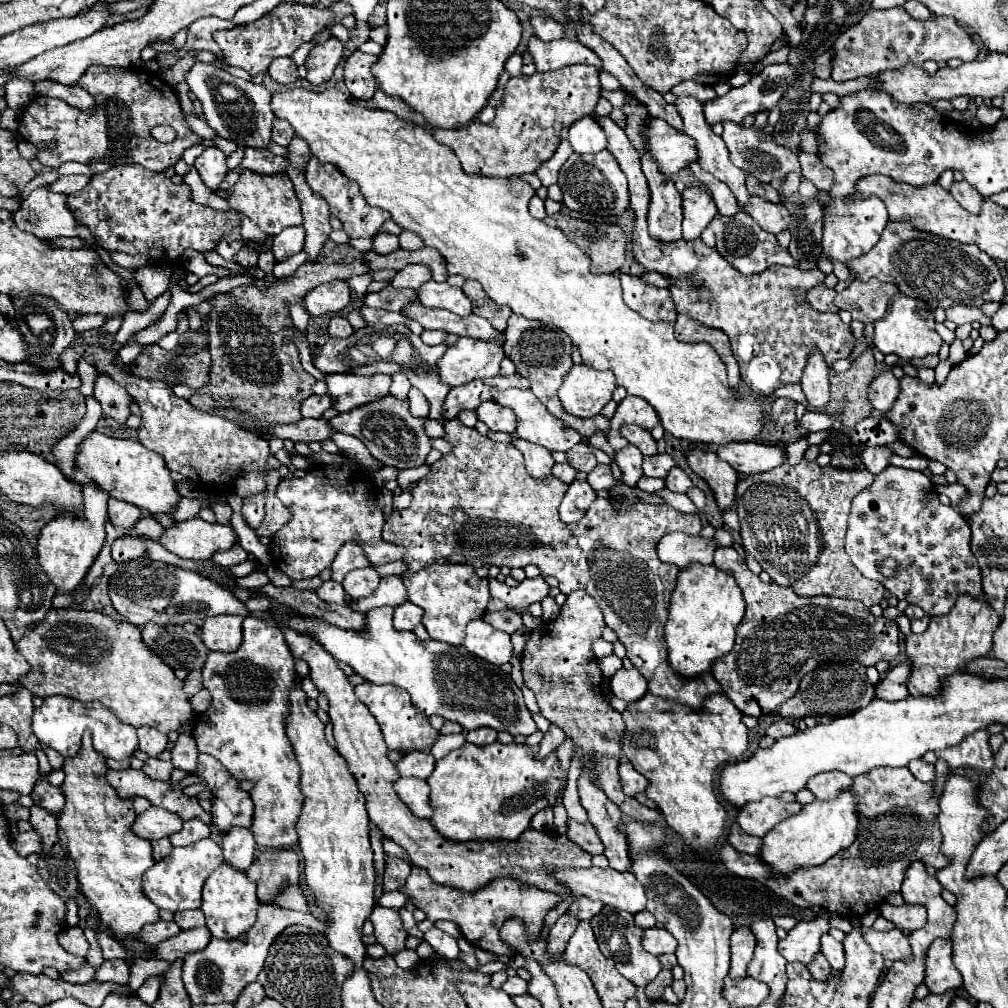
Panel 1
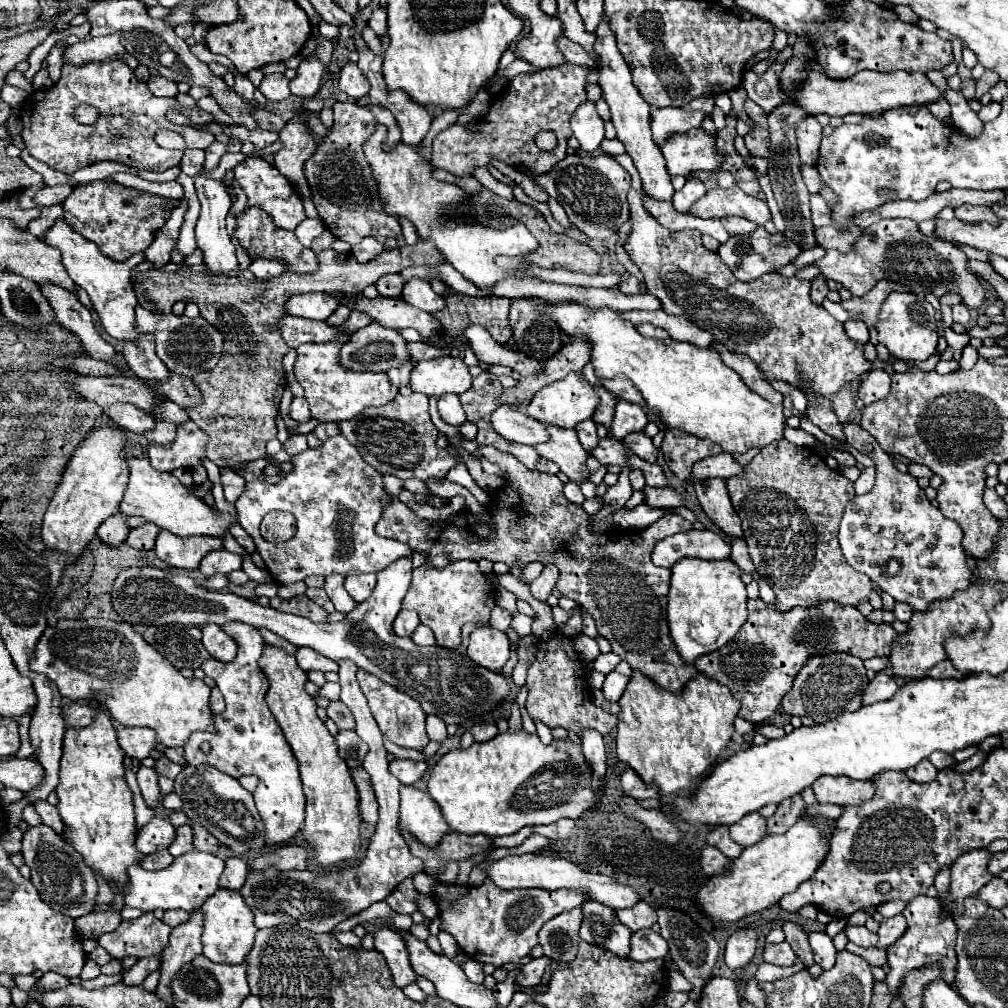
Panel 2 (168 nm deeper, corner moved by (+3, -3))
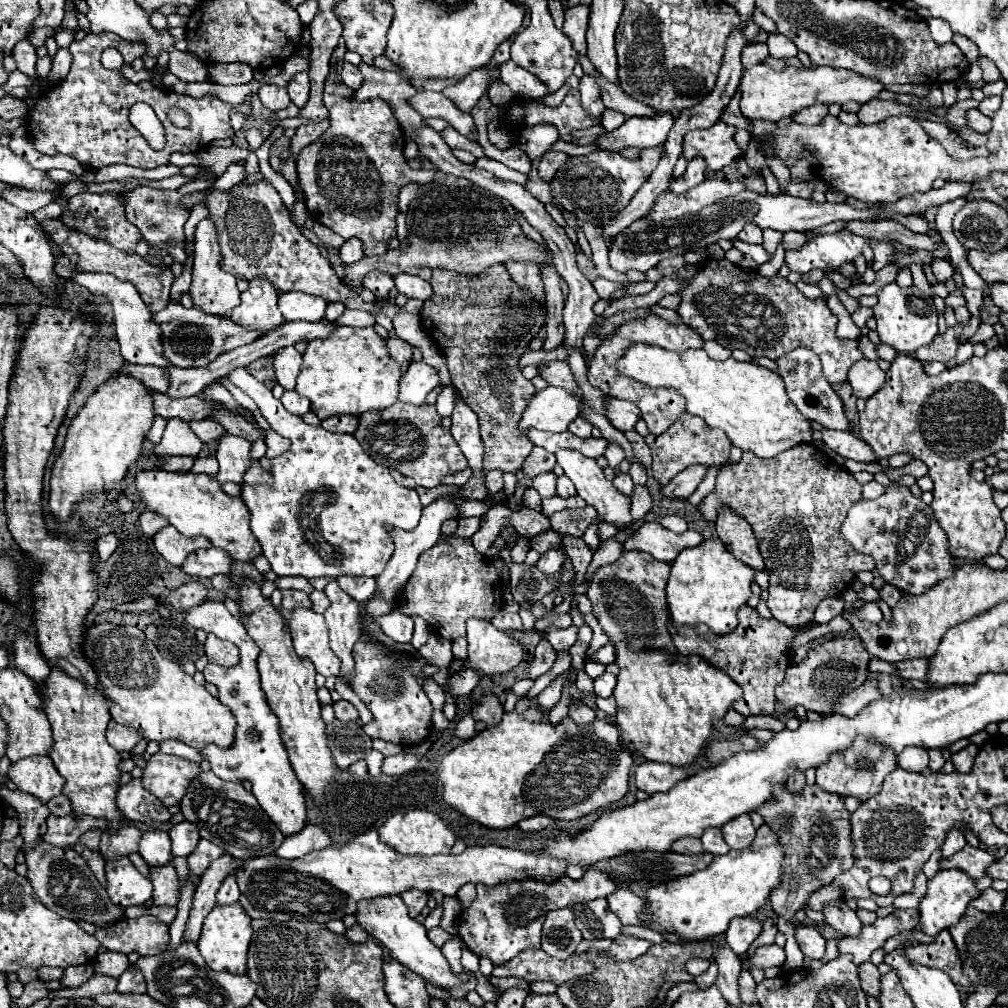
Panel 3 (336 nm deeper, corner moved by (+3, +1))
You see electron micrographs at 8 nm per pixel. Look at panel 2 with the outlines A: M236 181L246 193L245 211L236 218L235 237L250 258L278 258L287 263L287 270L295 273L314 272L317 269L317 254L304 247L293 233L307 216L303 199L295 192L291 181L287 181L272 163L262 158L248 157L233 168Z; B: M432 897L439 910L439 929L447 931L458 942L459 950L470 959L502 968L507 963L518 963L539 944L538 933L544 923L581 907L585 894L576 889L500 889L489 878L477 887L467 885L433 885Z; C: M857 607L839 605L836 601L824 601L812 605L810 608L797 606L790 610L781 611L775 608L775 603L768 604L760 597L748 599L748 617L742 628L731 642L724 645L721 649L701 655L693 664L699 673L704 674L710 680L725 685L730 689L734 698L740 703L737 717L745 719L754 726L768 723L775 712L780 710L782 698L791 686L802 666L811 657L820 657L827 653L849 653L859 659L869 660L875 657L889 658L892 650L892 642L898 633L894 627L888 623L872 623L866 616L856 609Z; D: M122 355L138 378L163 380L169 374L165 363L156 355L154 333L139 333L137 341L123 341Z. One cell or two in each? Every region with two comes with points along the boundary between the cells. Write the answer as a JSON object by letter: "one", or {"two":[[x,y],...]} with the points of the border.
{"A":{"two":[[246,208],[260,208],[280,228],[292,232]]},"B":"one","C":"one","D":"one"}

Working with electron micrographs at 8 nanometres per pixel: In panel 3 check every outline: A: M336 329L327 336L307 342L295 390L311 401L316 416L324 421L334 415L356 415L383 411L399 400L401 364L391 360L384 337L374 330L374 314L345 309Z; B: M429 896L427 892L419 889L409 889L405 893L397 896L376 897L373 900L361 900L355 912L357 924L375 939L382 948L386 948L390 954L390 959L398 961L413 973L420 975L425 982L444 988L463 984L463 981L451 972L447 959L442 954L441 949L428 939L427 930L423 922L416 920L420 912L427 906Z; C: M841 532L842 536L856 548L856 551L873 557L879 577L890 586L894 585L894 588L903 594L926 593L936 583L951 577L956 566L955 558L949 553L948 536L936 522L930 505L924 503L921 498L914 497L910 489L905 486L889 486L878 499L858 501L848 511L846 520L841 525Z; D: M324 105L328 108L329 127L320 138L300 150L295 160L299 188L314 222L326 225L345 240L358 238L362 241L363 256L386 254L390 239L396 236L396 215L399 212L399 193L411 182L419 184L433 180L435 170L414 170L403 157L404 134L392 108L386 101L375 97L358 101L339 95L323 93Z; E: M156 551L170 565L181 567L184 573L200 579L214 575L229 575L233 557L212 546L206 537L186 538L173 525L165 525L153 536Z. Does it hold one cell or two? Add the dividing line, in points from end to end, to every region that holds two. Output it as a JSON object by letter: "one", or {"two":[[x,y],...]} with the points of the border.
{"A":{"two":[[336,326],[354,326],[372,326]]},"B":{"two":[[401,894],[408,914],[415,919]]},"C":"one","D":"one","E":{"two":[[212,546],[197,548],[181,563],[181,566]]}}

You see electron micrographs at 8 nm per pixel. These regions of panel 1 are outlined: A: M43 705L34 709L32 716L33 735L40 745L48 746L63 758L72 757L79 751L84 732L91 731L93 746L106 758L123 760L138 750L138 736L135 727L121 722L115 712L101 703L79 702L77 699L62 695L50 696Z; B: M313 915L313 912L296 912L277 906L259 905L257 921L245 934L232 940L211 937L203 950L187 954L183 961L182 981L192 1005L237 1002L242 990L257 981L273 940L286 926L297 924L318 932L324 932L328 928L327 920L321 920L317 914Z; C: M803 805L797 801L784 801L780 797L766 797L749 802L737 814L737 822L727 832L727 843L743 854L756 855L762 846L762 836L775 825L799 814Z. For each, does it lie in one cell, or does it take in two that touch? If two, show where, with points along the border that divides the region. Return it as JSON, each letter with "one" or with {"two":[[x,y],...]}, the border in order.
{"A":"one","B":"one","C":{"two":[[736,822],[747,833],[761,838]]}}

